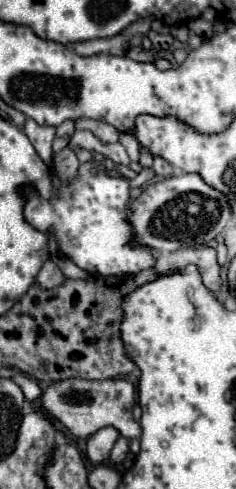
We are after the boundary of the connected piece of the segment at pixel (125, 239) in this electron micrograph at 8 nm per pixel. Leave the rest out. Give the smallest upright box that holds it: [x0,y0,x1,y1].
[26,161,156,275]

